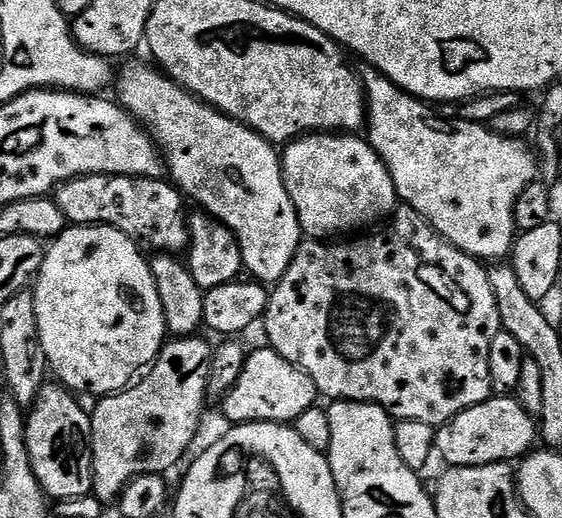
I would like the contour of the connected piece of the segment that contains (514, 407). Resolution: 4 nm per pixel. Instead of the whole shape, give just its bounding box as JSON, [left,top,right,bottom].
[434,395,539,467]

